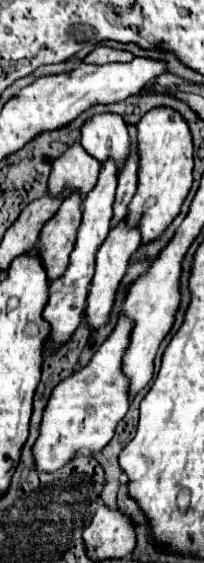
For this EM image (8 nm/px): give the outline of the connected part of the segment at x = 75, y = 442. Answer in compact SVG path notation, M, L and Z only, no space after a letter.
M127 316L119 318L117 328L97 350L91 362L73 376L65 378L51 394L47 408L43 412L41 434L33 446L35 464L41 472L53 472L65 466L69 458L79 452L99 452L103 450L115 434L117 422L125 416L129 408L129 380L123 374L123 354L129 346L129 336L133 330L133 320Z

